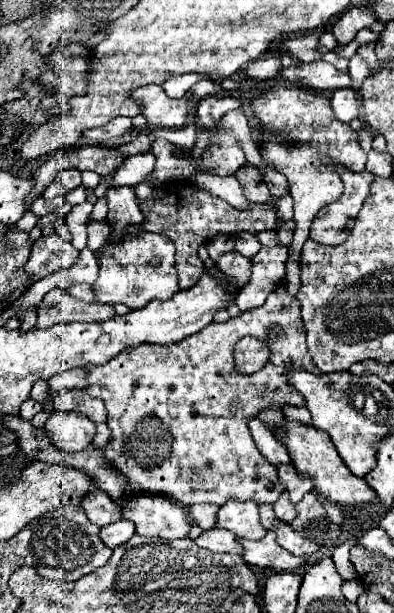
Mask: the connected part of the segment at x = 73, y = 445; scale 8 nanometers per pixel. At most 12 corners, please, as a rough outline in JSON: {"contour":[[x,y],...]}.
{"contour":[[55,413],[45,431],[59,449],[83,451],[95,423],[83,413]]}

